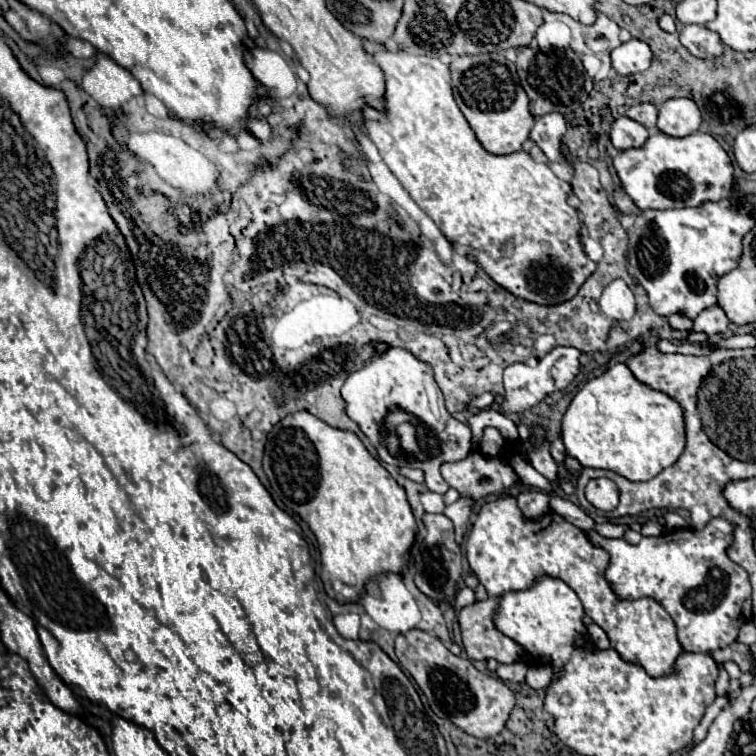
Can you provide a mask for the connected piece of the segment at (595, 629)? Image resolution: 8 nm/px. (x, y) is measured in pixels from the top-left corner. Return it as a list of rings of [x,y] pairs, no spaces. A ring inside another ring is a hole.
[[[589,624],[587,626],[589,628],[589,636],[591,636],[591,642],[593,644],[597,644],[597,648],[609,648],[609,638],[607,638],[607,634],[597,626],[597,624]]]

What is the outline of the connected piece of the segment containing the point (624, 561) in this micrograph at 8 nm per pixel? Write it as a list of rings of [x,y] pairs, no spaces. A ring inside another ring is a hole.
[[[713,518],[703,530],[685,528],[675,532],[663,532],[657,538],[641,538],[639,544],[629,544],[623,538],[603,538],[595,530],[585,532],[587,538],[611,554],[605,578],[613,592],[621,600],[653,598],[657,600],[673,618],[677,626],[677,638],[687,652],[713,652],[729,646],[737,640],[739,628],[753,620],[751,614],[751,584],[747,572],[727,556],[729,544],[733,544],[733,524],[725,518]]]

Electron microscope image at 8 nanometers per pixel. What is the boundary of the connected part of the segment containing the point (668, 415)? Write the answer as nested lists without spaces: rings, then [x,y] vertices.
[[[615,364],[603,376],[589,380],[577,392],[563,416],[563,442],[567,454],[577,458],[585,468],[605,468],[633,482],[645,482],[657,476],[663,468],[671,466],[681,456],[685,448],[683,410],[679,402],[675,402],[667,394],[643,386],[625,364]]]

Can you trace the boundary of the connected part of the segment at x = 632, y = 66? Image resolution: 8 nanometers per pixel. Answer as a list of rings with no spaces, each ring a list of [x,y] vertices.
[[[631,38],[629,42],[623,42],[611,52],[613,68],[617,70],[617,74],[623,74],[623,76],[647,70],[651,64],[651,58],[653,58],[653,52],[649,44],[639,38]]]

